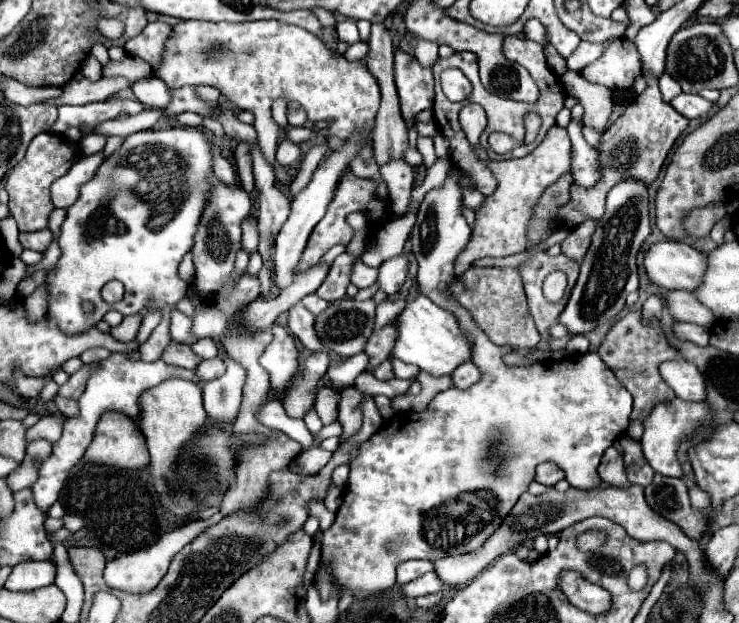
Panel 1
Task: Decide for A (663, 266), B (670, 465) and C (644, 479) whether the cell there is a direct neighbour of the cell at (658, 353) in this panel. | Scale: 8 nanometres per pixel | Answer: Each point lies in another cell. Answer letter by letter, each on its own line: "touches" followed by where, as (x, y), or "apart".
A: apart
B: touches (650, 413)
C: touches (631, 437)

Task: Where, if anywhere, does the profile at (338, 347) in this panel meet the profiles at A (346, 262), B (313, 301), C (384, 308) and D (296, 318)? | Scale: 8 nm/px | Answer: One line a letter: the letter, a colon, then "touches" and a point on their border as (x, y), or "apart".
A: touches (337, 299)
B: touches (324, 310)
C: touches (374, 318)
D: touches (317, 335)

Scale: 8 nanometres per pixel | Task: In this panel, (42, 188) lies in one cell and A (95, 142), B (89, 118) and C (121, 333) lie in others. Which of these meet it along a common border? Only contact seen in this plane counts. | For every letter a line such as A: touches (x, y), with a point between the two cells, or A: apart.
A: touches (79, 149)
B: touches (57, 134)
C: apart

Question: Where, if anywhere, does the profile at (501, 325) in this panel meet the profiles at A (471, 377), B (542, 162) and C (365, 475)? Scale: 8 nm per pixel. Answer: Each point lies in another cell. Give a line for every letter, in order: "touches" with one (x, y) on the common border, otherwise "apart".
A: apart
B: touches (464, 272)
C: touches (475, 319)

